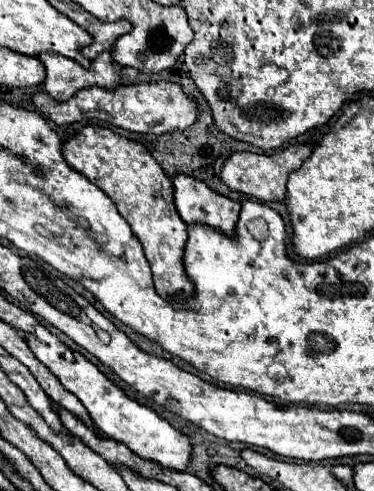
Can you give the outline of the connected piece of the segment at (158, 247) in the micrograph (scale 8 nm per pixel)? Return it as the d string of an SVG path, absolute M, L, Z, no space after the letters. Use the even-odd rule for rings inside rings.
M86 125L62 145L66 163L98 185L118 207L118 213L128 221L130 229L144 247L152 267L154 285L164 299L186 299L194 293L194 285L184 273L182 255L186 243L186 225L176 213L172 201L172 181L154 161L150 151L132 139L116 135L108 127ZM178 295L178 297L172 297Z

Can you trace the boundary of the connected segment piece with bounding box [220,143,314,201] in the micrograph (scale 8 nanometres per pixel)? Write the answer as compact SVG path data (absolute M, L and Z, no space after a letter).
M298 143L298 145L290 145L284 151L278 153L234 153L222 167L222 181L240 193L246 193L254 199L260 201L282 201L286 197L286 179L288 175L298 169L302 165L304 159L310 157L312 153L312 145L310 143Z

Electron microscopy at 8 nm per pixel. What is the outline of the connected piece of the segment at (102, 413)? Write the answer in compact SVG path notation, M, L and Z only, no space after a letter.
M34 339L32 351L42 361L58 379L60 383L74 393L80 403L88 409L94 425L106 435L112 437L124 445L128 445L136 455L146 457L150 461L156 461L168 469L176 471L186 471L188 469L188 459L190 459L190 441L186 435L176 431L168 421L160 419L152 409L132 401L128 395L124 395L122 389L118 389L110 379L106 379L100 369L90 363L84 355L72 351L68 357L62 357L58 351L54 351L50 345L44 345L44 341Z

